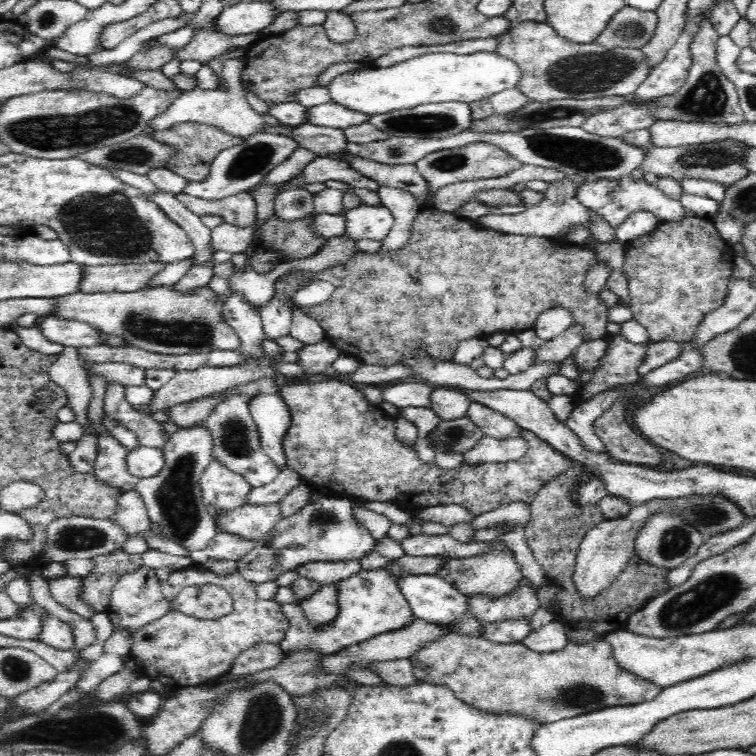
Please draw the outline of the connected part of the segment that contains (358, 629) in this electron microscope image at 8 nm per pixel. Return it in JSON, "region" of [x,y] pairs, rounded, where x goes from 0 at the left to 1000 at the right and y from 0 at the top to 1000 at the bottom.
{"region":[[[512,750],[495,754],[476,753],[474,759],[466,759],[463,765],[444,770],[444,774],[448,779],[448,815],[442,824],[415,828],[405,817],[396,799],[369,799],[382,823],[377,844],[370,849],[376,866],[381,868],[389,862],[421,862],[439,866],[463,852],[536,831],[549,820],[536,786],[528,779],[524,766],[512,755]]]}

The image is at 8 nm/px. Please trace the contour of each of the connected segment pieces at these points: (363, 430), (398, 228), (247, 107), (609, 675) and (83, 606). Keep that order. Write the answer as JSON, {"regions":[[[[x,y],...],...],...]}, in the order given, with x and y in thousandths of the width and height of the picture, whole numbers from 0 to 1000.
{"regions":[[[[405,499],[392,501],[392,505],[388,501],[388,507],[373,511],[368,521],[384,538],[386,552],[384,566],[373,582],[380,618],[394,626],[410,647],[427,656],[458,656],[481,664],[491,661],[517,664],[541,675],[607,667],[631,684],[675,664],[688,663],[702,668],[714,646],[735,635],[743,624],[754,619],[754,614],[759,614],[757,607],[730,593],[701,569],[689,567],[689,578],[698,586],[698,595],[690,606],[668,612],[634,615],[616,615],[611,611],[610,615],[590,622],[577,615],[574,610],[569,612],[557,610],[545,589],[532,589],[524,575],[524,553],[515,550],[501,536],[487,532],[479,517],[458,504],[439,499],[435,503],[421,504]]],[[[503,246],[499,257],[521,284],[519,304],[507,315],[503,333],[526,333],[541,319],[548,287],[562,275],[561,263],[516,246]]],[[[321,77],[302,78],[295,85],[292,93],[292,103],[298,118],[270,119],[259,115],[254,119],[243,119],[241,124],[225,138],[222,146],[210,153],[206,153],[197,164],[196,169],[202,169],[206,175],[214,175],[230,164],[270,164],[271,167],[283,167],[291,169],[300,177],[317,180],[328,184],[336,177],[344,177],[344,172],[349,169],[351,160],[347,151],[335,144],[335,139],[329,135],[320,112],[320,93],[325,90],[325,82]]],[[[598,837],[560,856],[542,870],[548,896],[590,906],[615,931],[638,942],[689,944],[714,959],[807,934],[857,929],[877,914],[877,909],[820,884],[812,874],[810,853],[800,845],[771,853],[753,847],[745,860],[705,862],[690,851],[661,852]]],[[[79,762],[71,767],[63,767],[63,775],[69,790],[85,800],[89,807],[98,810],[119,821],[128,812],[118,799],[107,794],[110,780],[108,766],[94,762]]]]}

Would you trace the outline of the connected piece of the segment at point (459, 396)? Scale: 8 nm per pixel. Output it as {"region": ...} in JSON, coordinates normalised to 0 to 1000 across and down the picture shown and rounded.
{"region":[[[581,511],[570,520],[569,540],[586,553],[601,556],[619,548],[623,528],[611,517],[598,512]]]}

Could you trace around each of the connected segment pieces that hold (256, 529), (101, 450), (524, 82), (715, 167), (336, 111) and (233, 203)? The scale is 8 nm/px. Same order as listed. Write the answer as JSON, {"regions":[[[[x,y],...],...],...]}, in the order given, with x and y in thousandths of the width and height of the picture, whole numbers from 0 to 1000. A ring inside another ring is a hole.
{"regions":[[[[336,667],[299,676],[284,688],[287,704],[303,704],[328,714],[345,713],[352,709],[372,687],[369,667]]],[[[148,577],[128,579],[130,601],[120,630],[152,643],[159,651],[179,648],[187,632],[180,631],[168,620],[168,593]]],[[[708,26],[690,28],[679,32],[675,40],[661,48],[656,69],[679,79],[689,95],[689,104],[684,116],[692,122],[700,132],[709,135],[725,135],[729,132],[765,131],[778,132],[796,130],[796,127],[832,127],[854,106],[862,90],[854,83],[854,73],[848,63],[804,63],[786,57],[767,58],[746,50],[725,30]]],[[[968,184],[937,188],[930,190],[913,190],[892,196],[860,193],[854,196],[856,204],[849,214],[851,228],[865,228],[870,234],[886,233],[901,241],[905,235],[939,238],[950,241],[959,247],[975,243],[992,230],[985,220],[985,197],[988,192]]],[[[438,132],[426,140],[410,144],[410,163],[417,167],[431,167],[435,169],[458,171],[483,164],[492,157],[491,151],[479,151],[463,143],[450,140]]],[[[329,250],[317,258],[302,259],[294,265],[275,265],[239,255],[231,259],[251,280],[266,287],[269,283],[284,283],[292,286],[299,295],[310,299],[331,299],[341,288],[340,270],[333,261],[333,251]]]]}

